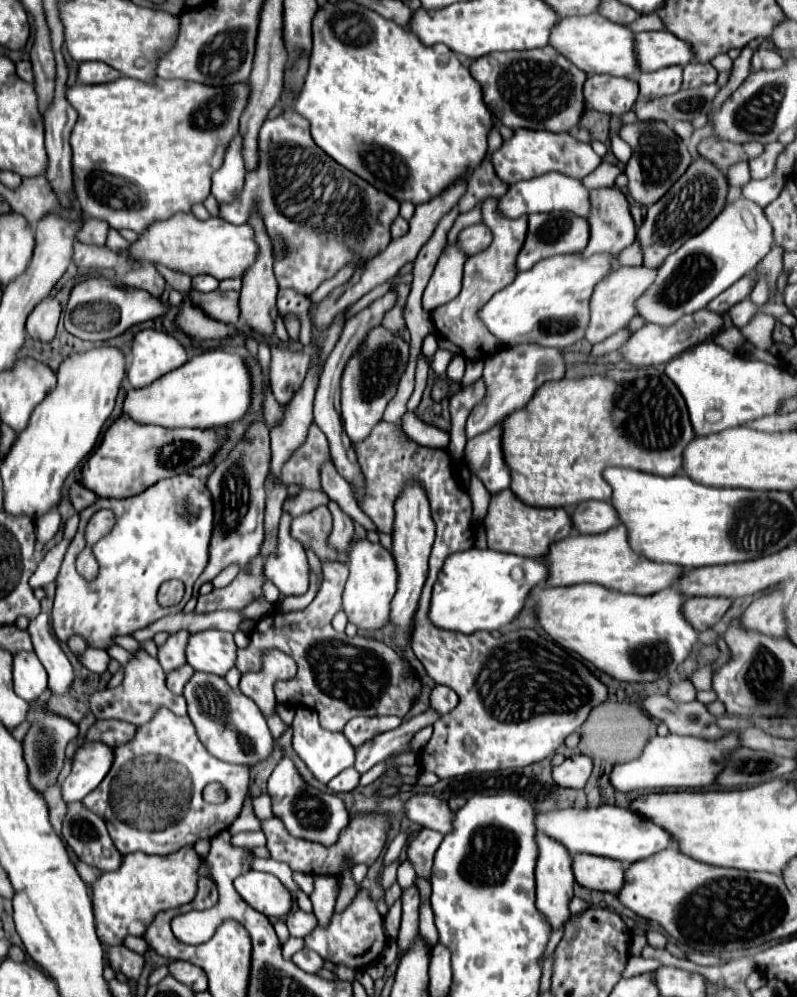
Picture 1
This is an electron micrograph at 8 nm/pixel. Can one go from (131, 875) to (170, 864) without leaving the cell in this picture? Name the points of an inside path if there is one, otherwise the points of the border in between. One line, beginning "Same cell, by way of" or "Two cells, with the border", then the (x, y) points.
Same cell, by way of (151, 870)

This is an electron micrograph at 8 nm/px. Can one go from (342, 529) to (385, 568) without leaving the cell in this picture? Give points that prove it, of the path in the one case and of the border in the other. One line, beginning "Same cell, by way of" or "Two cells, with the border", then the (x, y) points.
Two cells, with the border (345, 561), (348, 558), (350, 546), (352, 546), (352, 544), (357, 540)

